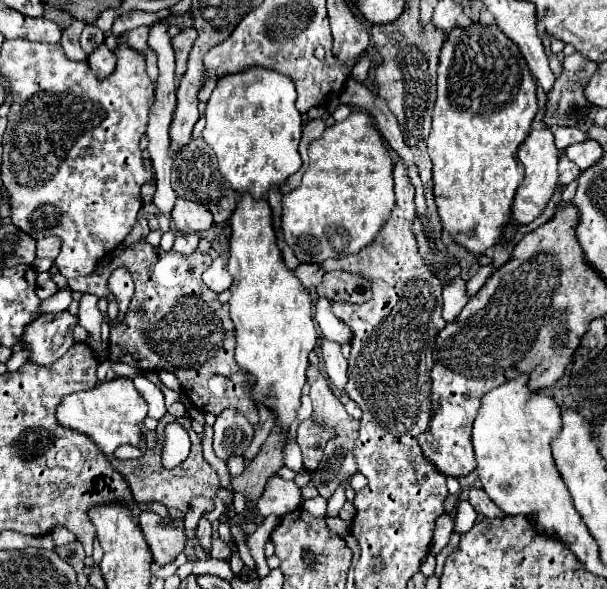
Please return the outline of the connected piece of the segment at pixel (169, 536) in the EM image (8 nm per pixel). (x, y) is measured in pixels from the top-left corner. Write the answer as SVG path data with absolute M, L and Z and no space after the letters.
M142 511L140 527L158 565L174 561L174 557L182 551L182 545L186 543L184 521L172 521L170 525L166 525L156 513Z

